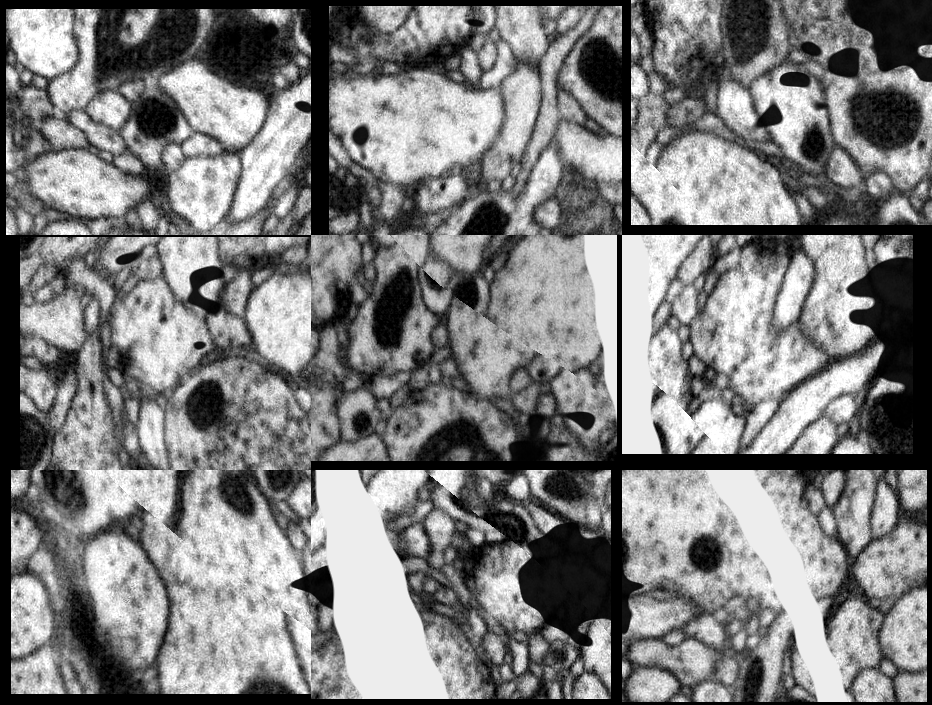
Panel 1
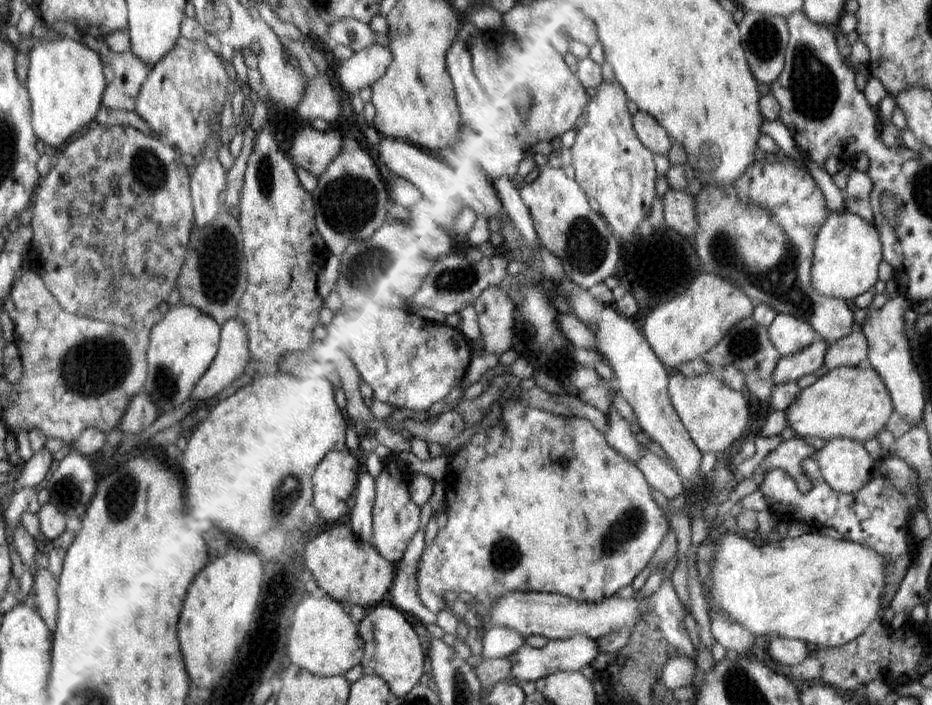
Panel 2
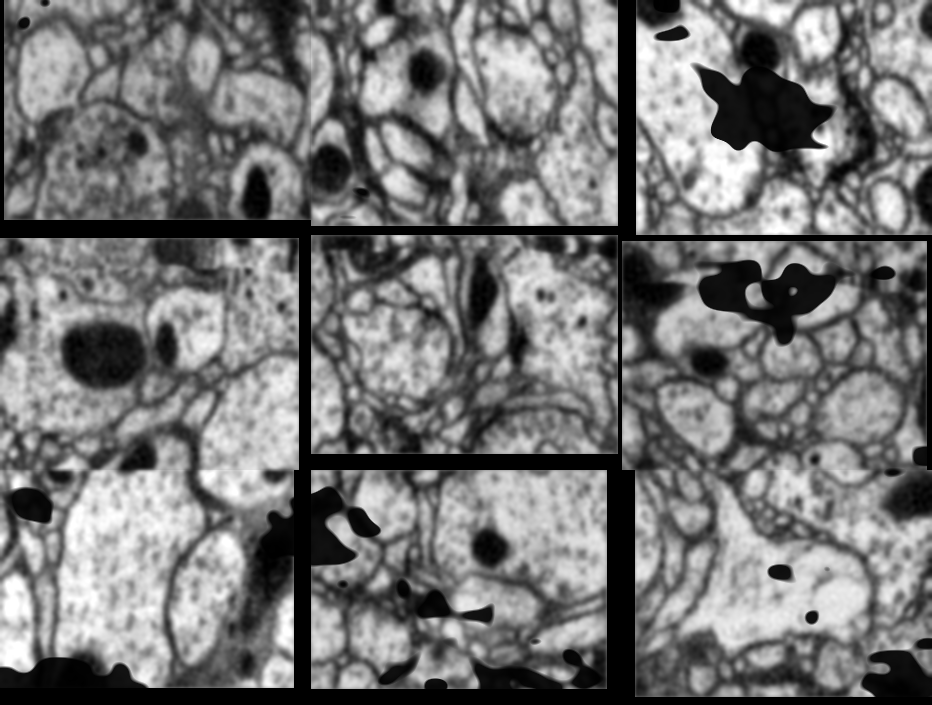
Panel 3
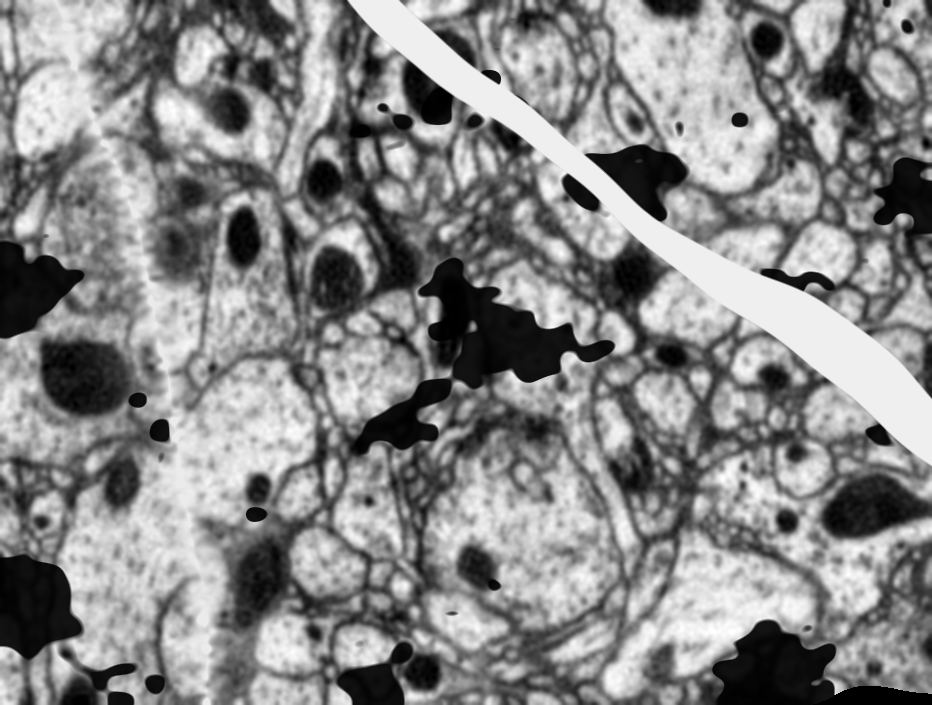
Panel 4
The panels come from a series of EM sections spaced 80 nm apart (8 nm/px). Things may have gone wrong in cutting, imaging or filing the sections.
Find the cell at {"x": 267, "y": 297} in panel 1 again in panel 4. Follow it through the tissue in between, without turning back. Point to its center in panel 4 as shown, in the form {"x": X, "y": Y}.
{"x": 50, "y": 107}

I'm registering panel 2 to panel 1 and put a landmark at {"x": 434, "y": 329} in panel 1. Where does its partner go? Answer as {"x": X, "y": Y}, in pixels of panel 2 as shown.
{"x": 773, "y": 100}

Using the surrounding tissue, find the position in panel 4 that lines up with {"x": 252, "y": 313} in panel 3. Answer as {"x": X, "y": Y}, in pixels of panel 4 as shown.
{"x": 231, "y": 321}

